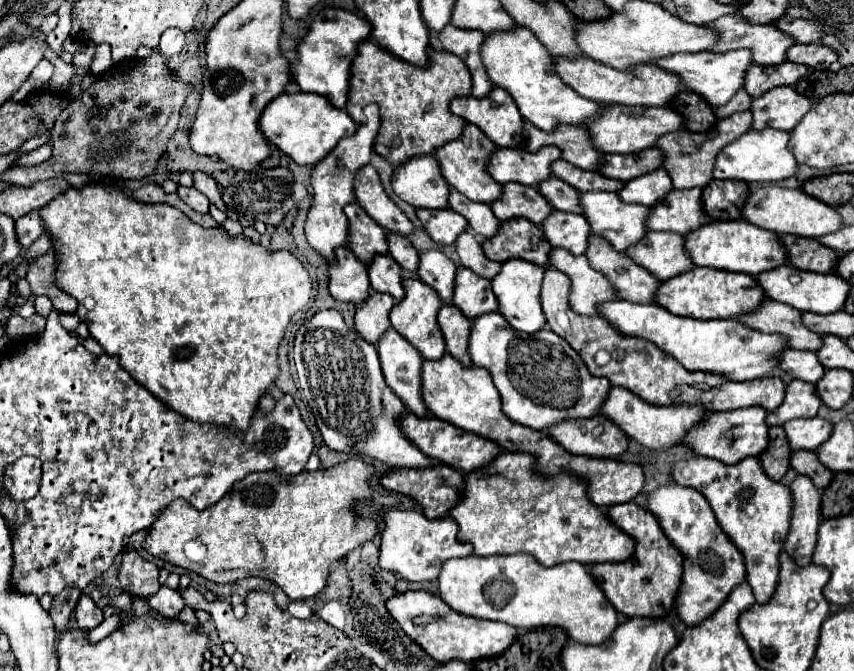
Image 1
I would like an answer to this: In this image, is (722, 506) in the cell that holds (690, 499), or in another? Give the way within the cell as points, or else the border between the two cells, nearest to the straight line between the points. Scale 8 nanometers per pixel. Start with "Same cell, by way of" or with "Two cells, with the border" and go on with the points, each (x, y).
Two cells, with the border (674, 483), (695, 488), (695, 490), (699, 490), (707, 498), (721, 530), (735, 544), (736, 549), (739, 549), (743, 557)

